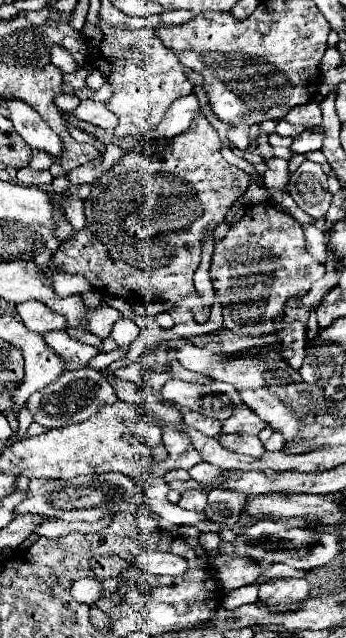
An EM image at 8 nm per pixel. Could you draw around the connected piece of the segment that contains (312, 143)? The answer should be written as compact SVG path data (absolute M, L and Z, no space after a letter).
M305 130L295 138L291 150L295 154L307 154L307 152L313 152L313 150L321 150L321 146L323 146L323 134L319 130L317 132Z

